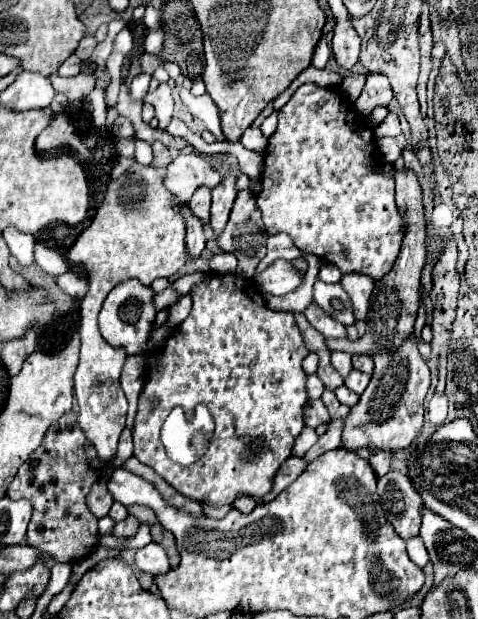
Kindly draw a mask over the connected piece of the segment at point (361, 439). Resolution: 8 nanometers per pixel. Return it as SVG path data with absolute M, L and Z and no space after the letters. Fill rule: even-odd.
M411 333L397 349L389 349L389 353L375 353L373 361L373 377L359 403L345 419L341 447L349 451L357 451L361 447L389 451L403 449L411 445L423 427L423 399L427 395L431 377L427 363L419 355L417 335Z

